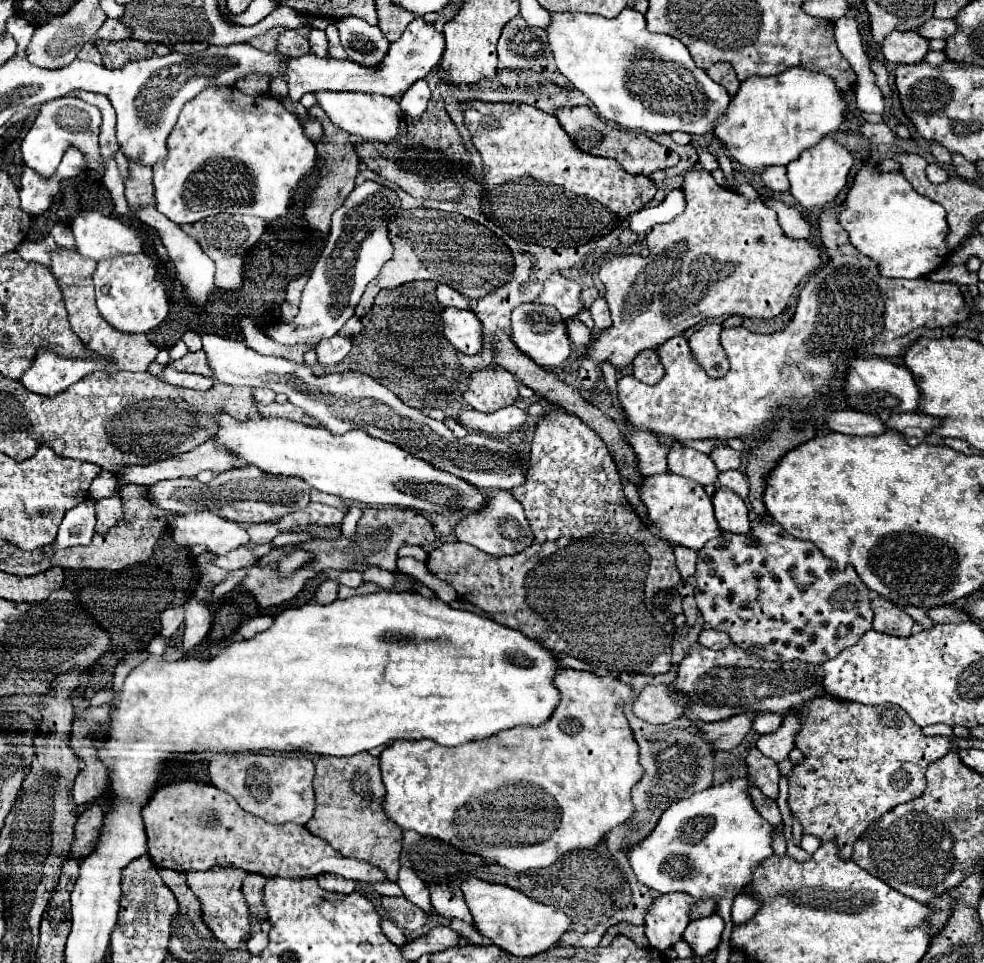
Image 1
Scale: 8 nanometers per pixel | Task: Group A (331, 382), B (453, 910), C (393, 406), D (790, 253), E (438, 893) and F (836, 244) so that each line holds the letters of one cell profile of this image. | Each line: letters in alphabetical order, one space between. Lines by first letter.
A C
B E
D
F

